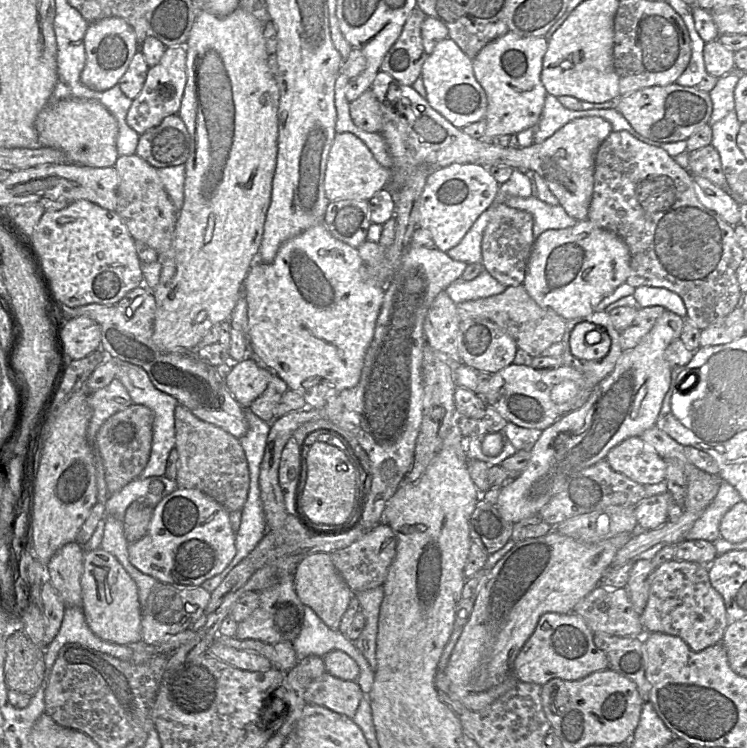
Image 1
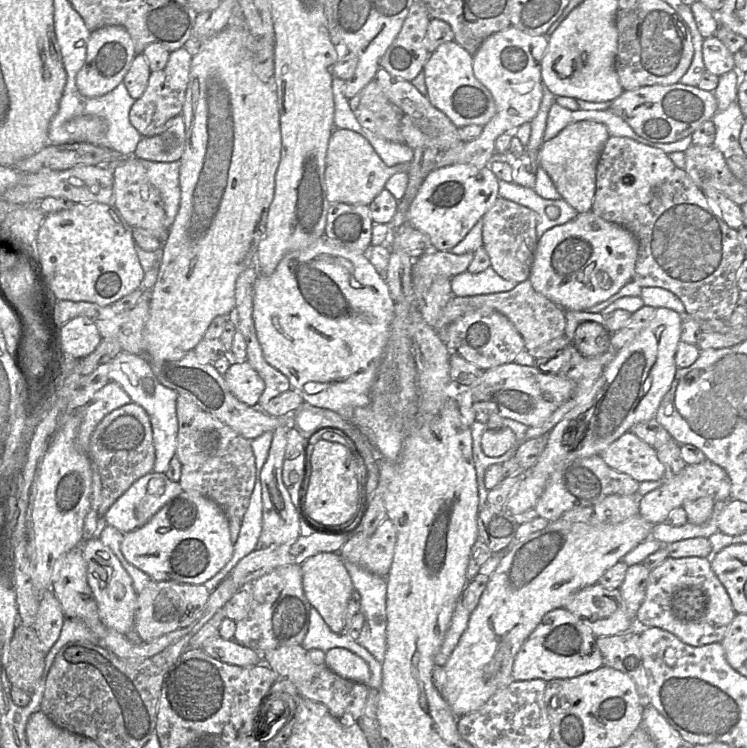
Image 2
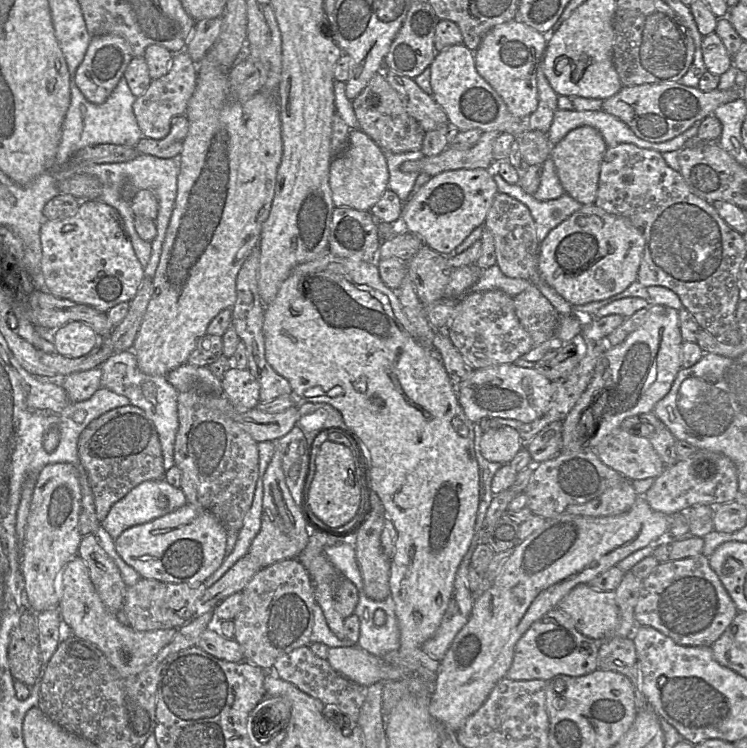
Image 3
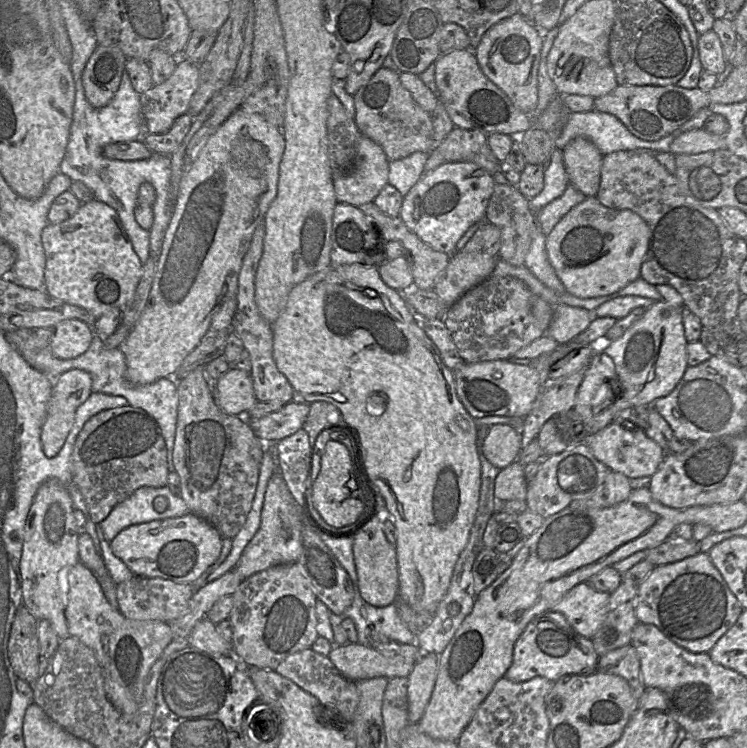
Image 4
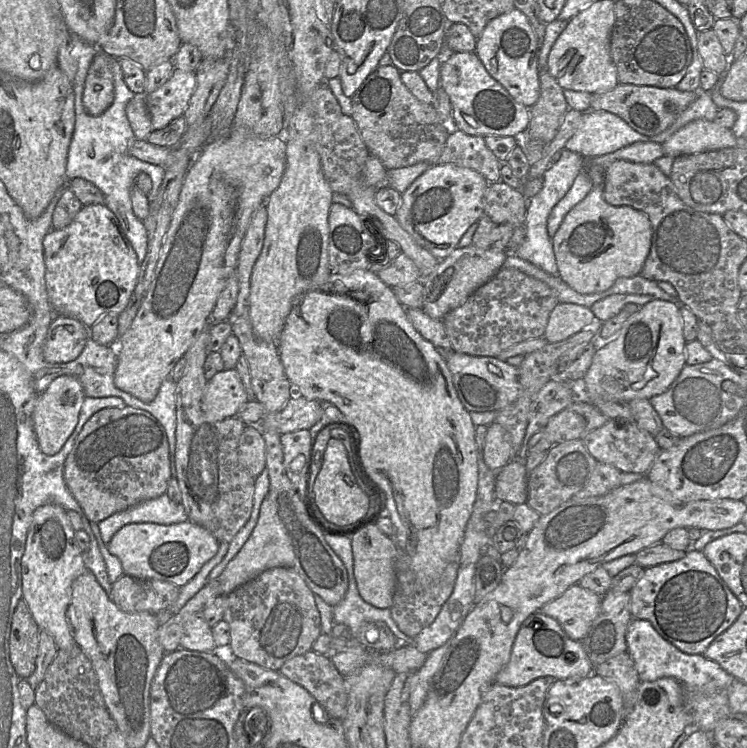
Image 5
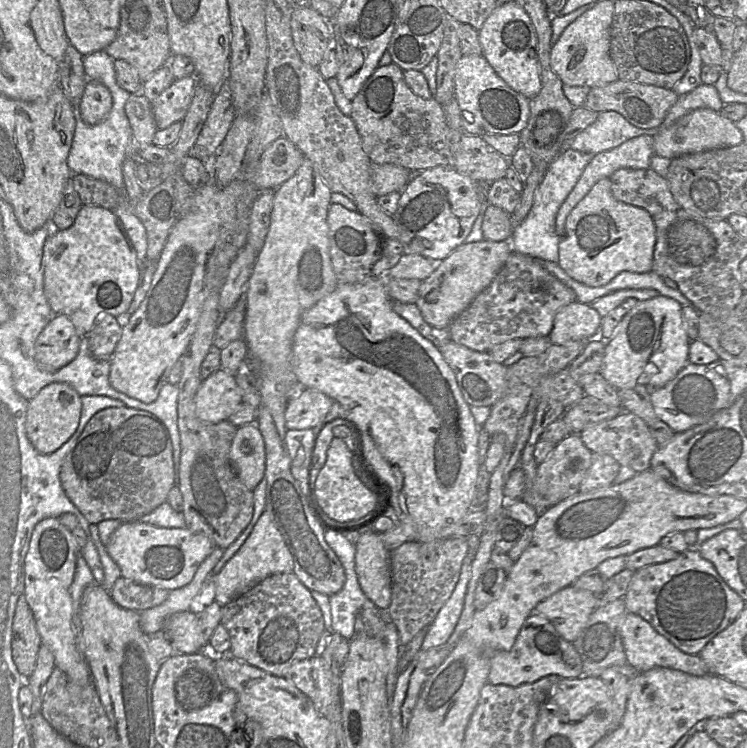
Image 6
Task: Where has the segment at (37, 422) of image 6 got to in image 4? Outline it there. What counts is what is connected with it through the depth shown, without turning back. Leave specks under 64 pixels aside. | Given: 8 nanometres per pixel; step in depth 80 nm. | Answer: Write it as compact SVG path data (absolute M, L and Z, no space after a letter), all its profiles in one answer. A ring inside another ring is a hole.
M79 369L68 370L54 379L41 431L46 457L53 457L61 450L73 426L76 409L92 393L91 386L91 375Z

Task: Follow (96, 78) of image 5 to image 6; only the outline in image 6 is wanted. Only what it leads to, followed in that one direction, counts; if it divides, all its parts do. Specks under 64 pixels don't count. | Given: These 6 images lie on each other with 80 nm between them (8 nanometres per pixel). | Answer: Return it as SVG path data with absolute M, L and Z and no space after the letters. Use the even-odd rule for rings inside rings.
M88 80L80 101L81 117L85 123L96 125L104 121L113 105L110 90L100 81Z

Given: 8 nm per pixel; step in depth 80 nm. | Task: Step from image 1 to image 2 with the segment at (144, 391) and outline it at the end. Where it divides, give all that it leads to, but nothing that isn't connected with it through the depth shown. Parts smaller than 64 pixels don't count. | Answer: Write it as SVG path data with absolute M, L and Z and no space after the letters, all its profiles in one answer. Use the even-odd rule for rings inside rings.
M121 351L108 363L109 380L118 383L129 395L132 402L141 406L147 412L152 427L155 448L155 462L152 471L166 473L177 448L178 420L176 403L178 394L158 381L149 362L142 357Z

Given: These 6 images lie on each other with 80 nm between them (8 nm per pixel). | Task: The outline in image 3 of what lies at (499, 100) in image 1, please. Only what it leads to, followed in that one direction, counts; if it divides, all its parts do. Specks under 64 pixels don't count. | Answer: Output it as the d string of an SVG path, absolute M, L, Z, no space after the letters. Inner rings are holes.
M514 19L490 30L474 52L477 72L503 99L509 112L520 119L527 119L538 107L537 71L547 37ZM483 132L478 142L467 150L447 147L440 154L404 162L400 170L405 173L417 172L434 176L443 171L457 169L494 170L493 144L504 132Z

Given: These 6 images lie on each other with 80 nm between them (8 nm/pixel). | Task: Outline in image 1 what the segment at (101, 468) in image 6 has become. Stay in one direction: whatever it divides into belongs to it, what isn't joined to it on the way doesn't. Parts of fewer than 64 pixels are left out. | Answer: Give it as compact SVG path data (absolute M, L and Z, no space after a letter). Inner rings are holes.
M132 404L110 416L100 427L95 438L94 449L103 460L105 480L110 495L139 477L145 468L152 445L153 417L153 412L148 407Z

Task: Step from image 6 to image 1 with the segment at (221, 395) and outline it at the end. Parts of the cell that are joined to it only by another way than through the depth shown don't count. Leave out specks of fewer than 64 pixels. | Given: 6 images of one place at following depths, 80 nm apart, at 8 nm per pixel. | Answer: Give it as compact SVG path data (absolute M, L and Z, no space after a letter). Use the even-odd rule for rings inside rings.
M249 355L233 367L225 378L227 388L245 409L266 390L273 372Z

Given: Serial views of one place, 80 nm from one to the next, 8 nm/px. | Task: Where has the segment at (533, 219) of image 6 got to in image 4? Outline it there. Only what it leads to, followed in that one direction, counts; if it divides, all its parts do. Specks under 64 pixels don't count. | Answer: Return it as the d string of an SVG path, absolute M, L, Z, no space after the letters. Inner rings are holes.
M556 149L544 167L543 190L529 200L529 208L532 213L537 213L547 204L559 198L565 192L569 184L562 150ZM535 219L535 233L529 252L525 257L524 265L545 286L557 295L565 293L565 288L552 267L547 251L546 236Z

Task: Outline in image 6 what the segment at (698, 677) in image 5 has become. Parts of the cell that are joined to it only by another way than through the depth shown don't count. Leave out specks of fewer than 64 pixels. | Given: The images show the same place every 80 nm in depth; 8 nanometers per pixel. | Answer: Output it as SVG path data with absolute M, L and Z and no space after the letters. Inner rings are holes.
M627 612L621 627L621 637L627 657L627 663L634 667L639 673L646 672L656 667L669 668L682 671L694 676L709 674L709 670L701 657L689 655L670 643L660 635L645 619Z

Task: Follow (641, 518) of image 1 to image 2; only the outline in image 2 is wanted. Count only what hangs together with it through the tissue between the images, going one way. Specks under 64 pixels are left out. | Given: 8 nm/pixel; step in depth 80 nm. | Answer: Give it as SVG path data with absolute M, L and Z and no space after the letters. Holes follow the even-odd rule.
M710 460L698 464L686 464L676 476L662 479L661 485L644 496L638 497L638 514L649 523L656 525L666 522L671 510L682 507L686 501L701 497L711 497L715 502L727 502L731 499L731 482L726 471Z

